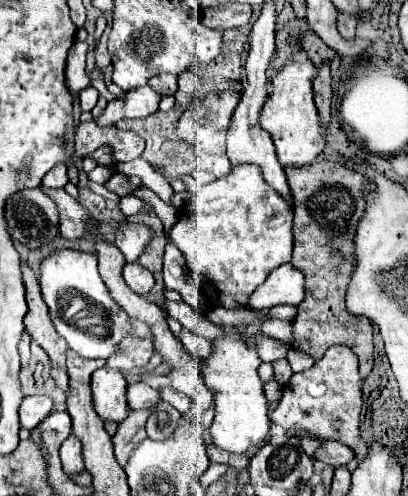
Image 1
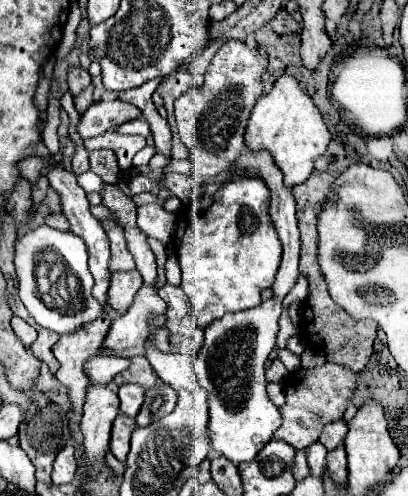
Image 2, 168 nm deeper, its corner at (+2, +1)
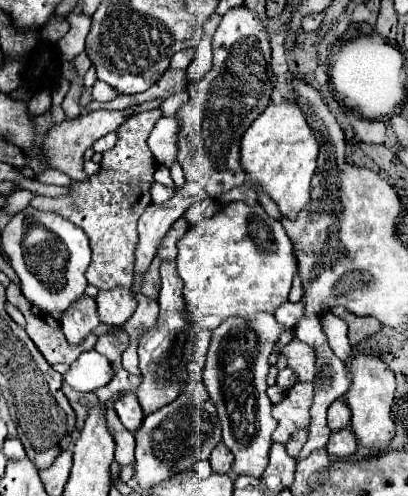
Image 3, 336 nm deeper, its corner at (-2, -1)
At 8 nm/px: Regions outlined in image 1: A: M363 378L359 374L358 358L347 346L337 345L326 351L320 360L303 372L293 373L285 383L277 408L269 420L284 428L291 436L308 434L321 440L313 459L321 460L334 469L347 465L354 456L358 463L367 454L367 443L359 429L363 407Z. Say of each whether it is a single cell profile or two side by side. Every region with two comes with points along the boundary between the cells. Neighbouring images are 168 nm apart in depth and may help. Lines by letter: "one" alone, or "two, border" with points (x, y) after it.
A: two, border (321, 441), (327, 439), (343, 441), (355, 455)

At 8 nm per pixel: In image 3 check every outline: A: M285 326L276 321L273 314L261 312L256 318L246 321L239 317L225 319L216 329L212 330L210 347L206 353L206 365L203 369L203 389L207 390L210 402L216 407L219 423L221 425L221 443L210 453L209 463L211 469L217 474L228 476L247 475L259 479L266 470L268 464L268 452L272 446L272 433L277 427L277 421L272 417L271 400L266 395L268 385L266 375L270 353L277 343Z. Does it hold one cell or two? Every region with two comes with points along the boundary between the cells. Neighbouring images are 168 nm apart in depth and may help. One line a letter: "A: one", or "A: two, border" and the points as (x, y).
A: two, border (221, 442), (227, 447), (232, 456), (231, 470), (233, 474)

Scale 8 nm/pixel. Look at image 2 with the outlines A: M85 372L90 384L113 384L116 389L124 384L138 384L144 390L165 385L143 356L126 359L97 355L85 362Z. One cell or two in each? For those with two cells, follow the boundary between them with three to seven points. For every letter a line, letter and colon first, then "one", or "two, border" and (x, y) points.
A: two, border (131, 359), (131, 364), (112, 381), (113, 383)

